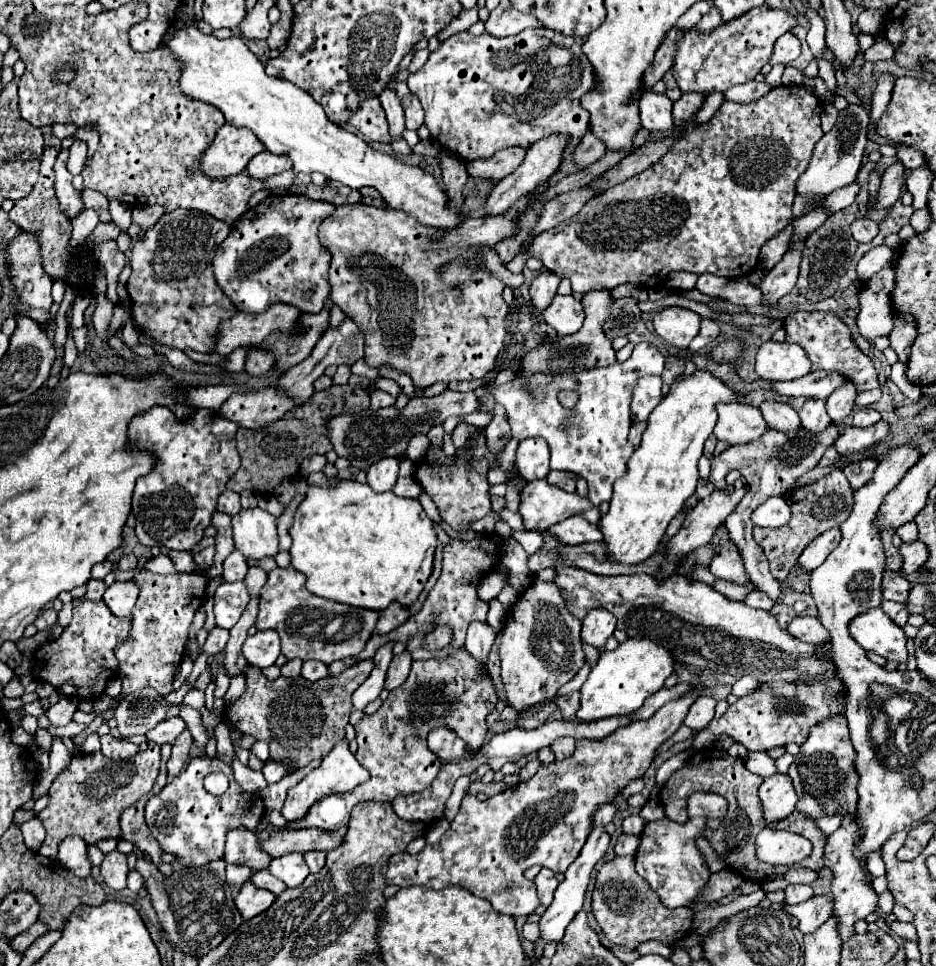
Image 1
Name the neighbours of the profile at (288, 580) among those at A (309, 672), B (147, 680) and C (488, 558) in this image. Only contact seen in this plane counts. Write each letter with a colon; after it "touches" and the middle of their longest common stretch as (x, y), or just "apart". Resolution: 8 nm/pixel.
A: touches (316, 661)
B: apart
C: touches (356, 654)

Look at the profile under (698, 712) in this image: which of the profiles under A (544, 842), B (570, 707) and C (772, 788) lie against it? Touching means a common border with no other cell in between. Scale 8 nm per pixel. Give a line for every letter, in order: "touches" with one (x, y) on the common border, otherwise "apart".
A: touches (690, 706)
B: apart
C: apart

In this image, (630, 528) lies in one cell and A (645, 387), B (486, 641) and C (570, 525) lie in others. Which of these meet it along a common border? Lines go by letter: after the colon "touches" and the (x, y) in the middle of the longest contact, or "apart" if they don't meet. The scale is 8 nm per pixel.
A: touches (655, 408)
B: apart
C: touches (601, 532)

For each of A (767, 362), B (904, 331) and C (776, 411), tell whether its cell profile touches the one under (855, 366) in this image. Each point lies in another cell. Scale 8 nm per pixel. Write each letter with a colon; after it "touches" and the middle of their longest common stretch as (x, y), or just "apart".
A: touches (801, 348)
B: apart
C: apart

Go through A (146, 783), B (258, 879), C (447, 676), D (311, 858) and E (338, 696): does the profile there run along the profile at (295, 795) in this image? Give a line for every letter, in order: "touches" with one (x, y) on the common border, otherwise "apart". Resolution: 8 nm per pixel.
A: apart
B: apart
C: touches (338, 793)
D: apart
E: touches (333, 747)

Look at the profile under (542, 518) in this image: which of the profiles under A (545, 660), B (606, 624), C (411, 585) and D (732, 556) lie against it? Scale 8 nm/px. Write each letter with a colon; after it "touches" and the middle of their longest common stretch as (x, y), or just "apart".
A: apart
B: apart
C: apart
D: apart

